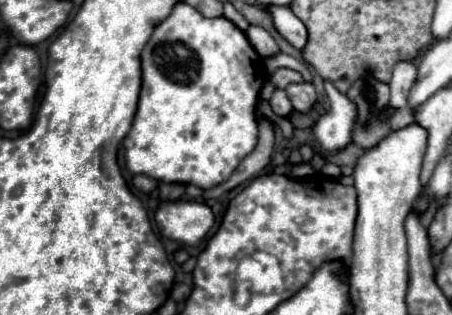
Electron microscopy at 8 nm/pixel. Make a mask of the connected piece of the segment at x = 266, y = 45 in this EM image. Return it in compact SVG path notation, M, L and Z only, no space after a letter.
M247 32L247 38L251 42L251 46L263 56L263 58L269 58L273 54L279 52L279 46L277 42L271 38L269 32Z

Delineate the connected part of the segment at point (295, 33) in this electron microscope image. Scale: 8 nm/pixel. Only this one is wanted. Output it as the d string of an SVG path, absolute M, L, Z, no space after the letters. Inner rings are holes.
M269 6L267 8L273 14L273 22L277 32L291 42L297 50L303 50L307 44L307 28L305 24L287 8L287 6Z

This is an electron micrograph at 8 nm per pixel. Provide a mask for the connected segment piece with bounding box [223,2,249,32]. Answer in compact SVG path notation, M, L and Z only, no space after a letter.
M225 2L223 4L223 16L227 18L227 20L231 20L239 30L243 30L243 32L247 32L247 28L249 28L249 22L233 8L233 4L231 2Z

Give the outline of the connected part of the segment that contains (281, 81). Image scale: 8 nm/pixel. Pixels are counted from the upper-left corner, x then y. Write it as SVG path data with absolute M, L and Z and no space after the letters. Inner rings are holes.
M277 68L277 70L269 76L269 80L271 80L277 88L285 88L285 86L291 84L291 82L303 82L301 74L295 72L295 70L289 70L289 68Z

